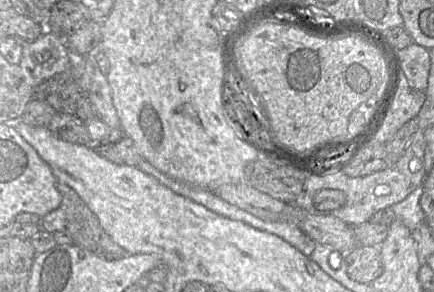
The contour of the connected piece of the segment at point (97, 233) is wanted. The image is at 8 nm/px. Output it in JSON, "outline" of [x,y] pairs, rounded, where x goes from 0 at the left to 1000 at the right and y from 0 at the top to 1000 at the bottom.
{"outline":[[[134,620],[129,640],[143,671],[143,688],[131,716],[94,743],[101,791],[113,798],[145,795],[166,818],[171,839],[210,860],[242,890],[272,890],[297,873],[240,791],[224,740],[164,640]]]}

